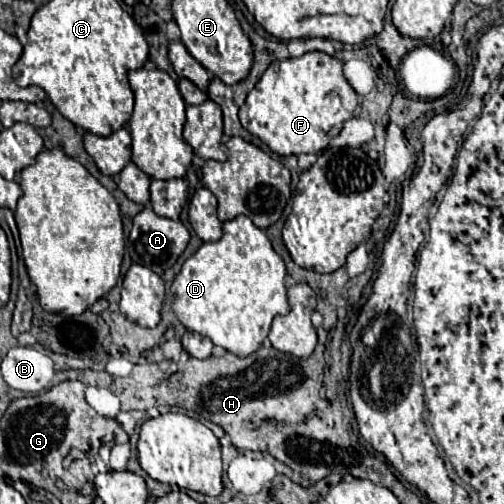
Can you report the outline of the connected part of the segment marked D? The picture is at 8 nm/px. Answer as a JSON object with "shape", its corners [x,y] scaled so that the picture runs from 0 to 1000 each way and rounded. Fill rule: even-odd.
{"shape":[[[478,425],[442,440],[438,476],[407,480],[367,516],[343,556],[335,595],[371,655],[395,659],[419,671],[427,687],[486,710],[530,671],[538,635],[573,619],[565,548],[565,524],[542,496],[530,464]]]}

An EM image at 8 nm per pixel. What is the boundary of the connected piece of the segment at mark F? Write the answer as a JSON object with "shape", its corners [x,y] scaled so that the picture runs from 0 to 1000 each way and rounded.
{"shape":[[[609,103],[593,115],[538,123],[538,131],[522,143],[518,159],[494,183],[490,202],[486,202],[490,214],[486,214],[486,222],[474,222],[474,238],[490,262],[510,270],[546,306],[554,306],[554,310],[585,306],[589,310],[601,302],[641,298],[657,282],[657,274],[665,274],[677,262],[681,242],[700,234],[708,206],[712,206],[712,190],[685,159],[677,123],[645,103]]]}

